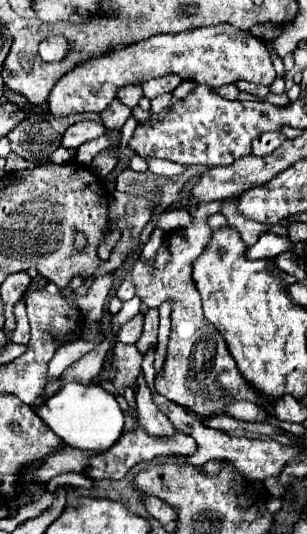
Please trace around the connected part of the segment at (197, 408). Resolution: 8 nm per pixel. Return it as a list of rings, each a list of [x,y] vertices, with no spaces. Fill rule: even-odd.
[[[198,203],[194,211],[190,211],[192,223],[188,227],[178,227],[174,231],[168,231],[164,237],[164,243],[160,245],[158,253],[154,255],[154,267],[138,259],[132,267],[132,279],[136,285],[136,295],[142,299],[146,309],[156,309],[164,301],[172,301],[172,331],[168,339],[166,349],[166,363],[162,367],[162,373],[156,375],[156,391],[164,391],[166,399],[186,407],[198,417],[208,417],[218,411],[224,411],[230,407],[230,403],[248,399],[252,403],[258,403],[254,399],[254,391],[246,387],[246,379],[238,375],[238,367],[234,363],[234,357],[230,355],[226,341],[218,333],[218,329],[206,321],[202,315],[202,303],[200,295],[192,283],[192,267],[190,263],[204,251],[208,245],[212,229],[208,227],[208,217],[212,213],[218,213],[216,203]]]

